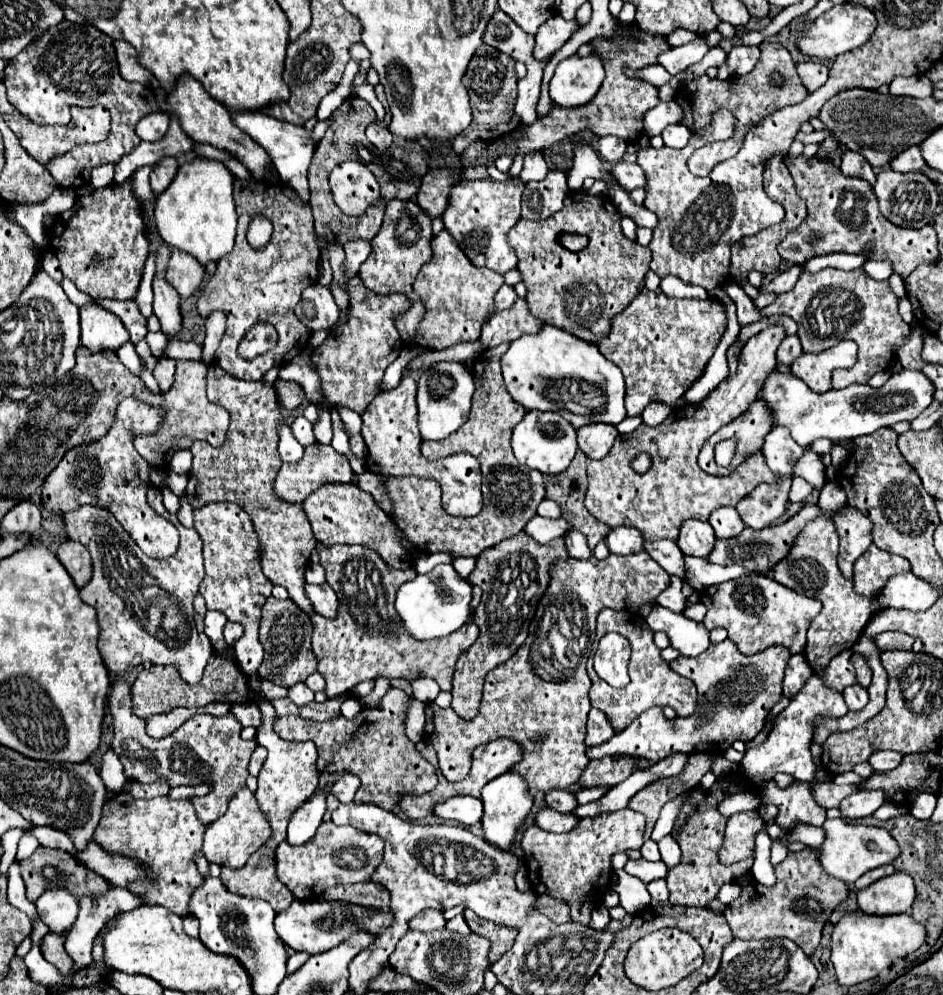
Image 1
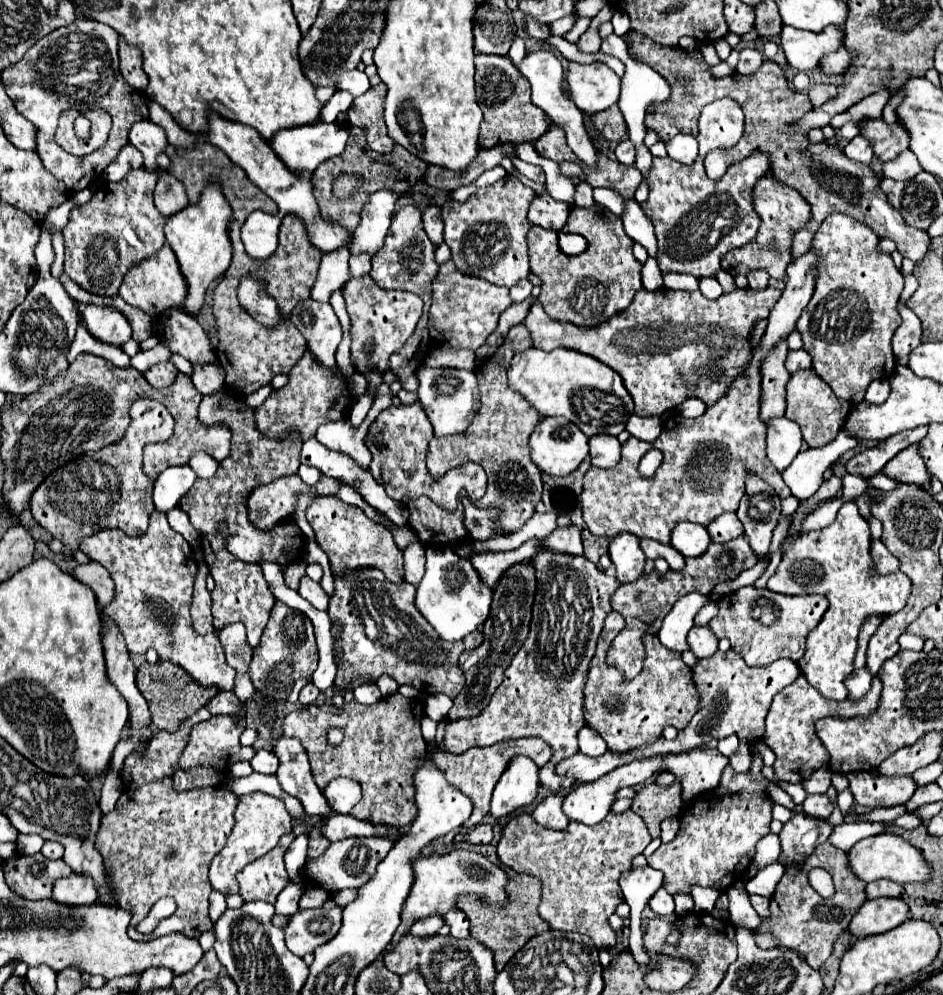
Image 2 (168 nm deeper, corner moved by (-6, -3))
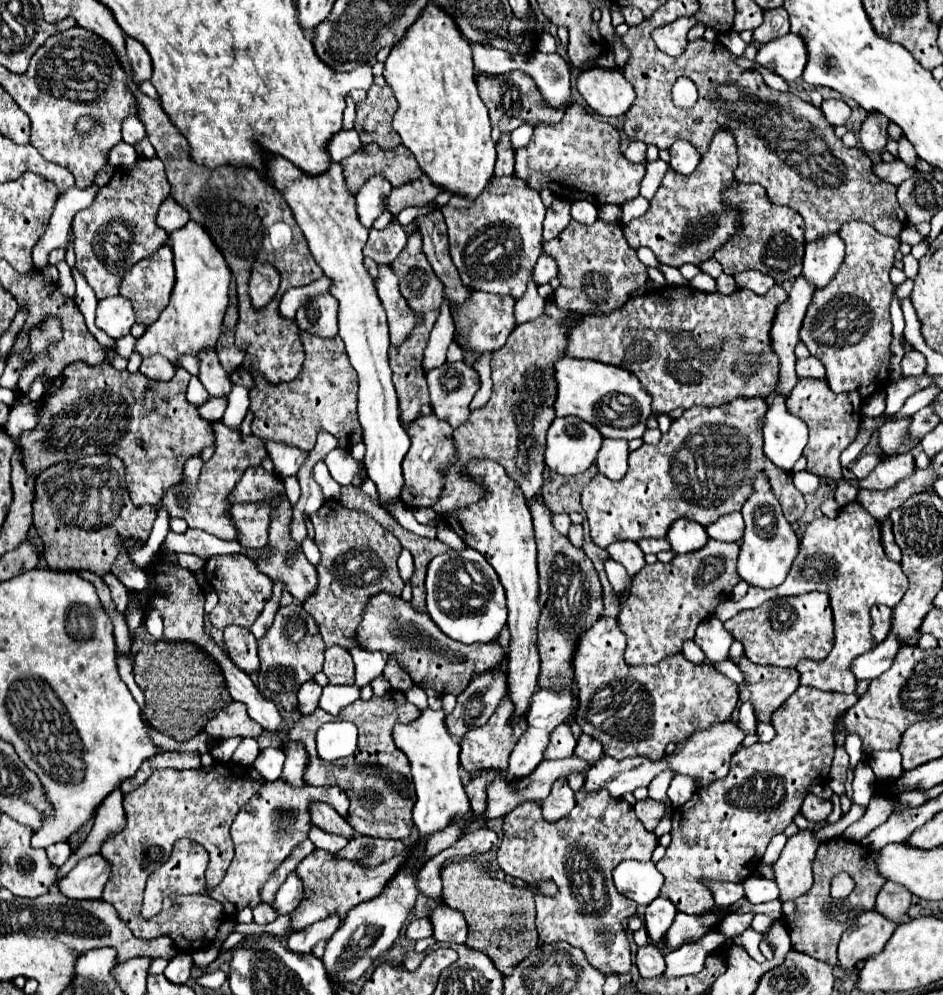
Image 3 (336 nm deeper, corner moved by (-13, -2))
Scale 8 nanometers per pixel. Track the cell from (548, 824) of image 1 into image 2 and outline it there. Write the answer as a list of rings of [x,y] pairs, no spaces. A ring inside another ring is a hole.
[[[550,794],[548,798],[544,798],[532,812],[532,818],[546,828],[554,828],[554,830],[562,830],[568,826],[568,816],[562,812],[562,802],[564,798],[560,794]]]

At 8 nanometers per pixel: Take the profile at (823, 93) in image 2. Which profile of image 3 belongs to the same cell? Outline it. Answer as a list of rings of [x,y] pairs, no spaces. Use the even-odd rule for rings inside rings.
[[[825,99],[823,113],[831,125],[843,125],[849,119],[849,105],[839,99]]]

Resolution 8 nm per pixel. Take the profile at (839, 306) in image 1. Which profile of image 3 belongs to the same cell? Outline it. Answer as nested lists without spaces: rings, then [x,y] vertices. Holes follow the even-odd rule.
[[[863,221],[843,223],[839,237],[845,241],[847,257],[831,285],[813,295],[803,319],[801,341],[807,345],[809,353],[825,365],[825,379],[833,393],[857,391],[867,399],[881,389],[881,383],[889,383],[893,341],[889,305],[895,291],[889,271],[899,251],[899,239],[881,235]]]

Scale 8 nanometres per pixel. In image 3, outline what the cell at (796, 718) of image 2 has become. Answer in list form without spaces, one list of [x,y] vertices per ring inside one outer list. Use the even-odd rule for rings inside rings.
[[[801,685],[783,705],[777,709],[771,717],[771,725],[775,727],[775,737],[767,745],[751,745],[747,749],[739,749],[731,757],[731,771],[723,781],[715,781],[711,789],[697,789],[695,797],[691,797],[685,805],[673,811],[673,829],[671,829],[671,845],[667,847],[665,857],[657,863],[659,871],[665,875],[665,883],[661,889],[661,895],[671,899],[677,907],[677,911],[683,913],[705,913],[709,909],[715,909],[715,899],[709,887],[703,883],[717,881],[717,883],[743,883],[747,877],[751,877],[759,861],[765,853],[765,847],[769,839],[777,833],[783,833],[783,829],[793,821],[797,811],[801,809],[801,803],[807,795],[807,789],[811,785],[825,785],[833,761],[833,723],[835,717],[839,717],[843,711],[853,707],[859,701],[859,695],[843,695],[843,693],[831,693],[821,691],[815,687]]]

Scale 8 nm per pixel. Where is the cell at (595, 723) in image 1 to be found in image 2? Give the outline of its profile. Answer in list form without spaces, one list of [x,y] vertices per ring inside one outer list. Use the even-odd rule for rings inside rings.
[[[584,726],[578,732],[578,742],[580,742],[580,752],[582,754],[590,754],[590,756],[602,756],[606,752],[606,744],[604,740],[588,726]]]

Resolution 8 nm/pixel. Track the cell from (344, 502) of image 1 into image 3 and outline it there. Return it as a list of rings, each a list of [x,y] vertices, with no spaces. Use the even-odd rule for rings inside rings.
[[[329,499],[321,505],[317,513],[311,515],[311,523],[315,527],[315,543],[321,551],[321,563],[317,567],[319,573],[319,589],[311,601],[305,601],[305,611],[317,621],[319,631],[323,635],[325,645],[341,645],[349,649],[357,645],[355,629],[363,615],[363,605],[367,597],[387,591],[391,595],[401,595],[405,581],[399,577],[397,557],[401,545],[395,535],[385,531],[377,521],[373,521],[363,511],[347,509],[337,499]],[[375,561],[375,563],[373,563]],[[363,565],[375,565],[373,569],[365,569]]]

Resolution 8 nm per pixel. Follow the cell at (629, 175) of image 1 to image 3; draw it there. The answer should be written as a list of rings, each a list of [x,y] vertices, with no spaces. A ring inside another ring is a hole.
[[[573,103],[565,111],[565,117],[559,123],[537,125],[531,143],[527,147],[515,151],[515,175],[525,179],[527,185],[531,185],[535,191],[551,187],[551,191],[557,197],[565,197],[569,201],[587,199],[595,207],[601,207],[605,203],[623,205],[625,201],[635,199],[639,195],[641,179],[645,177],[645,165],[643,163],[629,163],[623,157],[623,153],[619,151],[619,131],[613,125],[609,125],[605,121],[597,121],[581,105]]]

